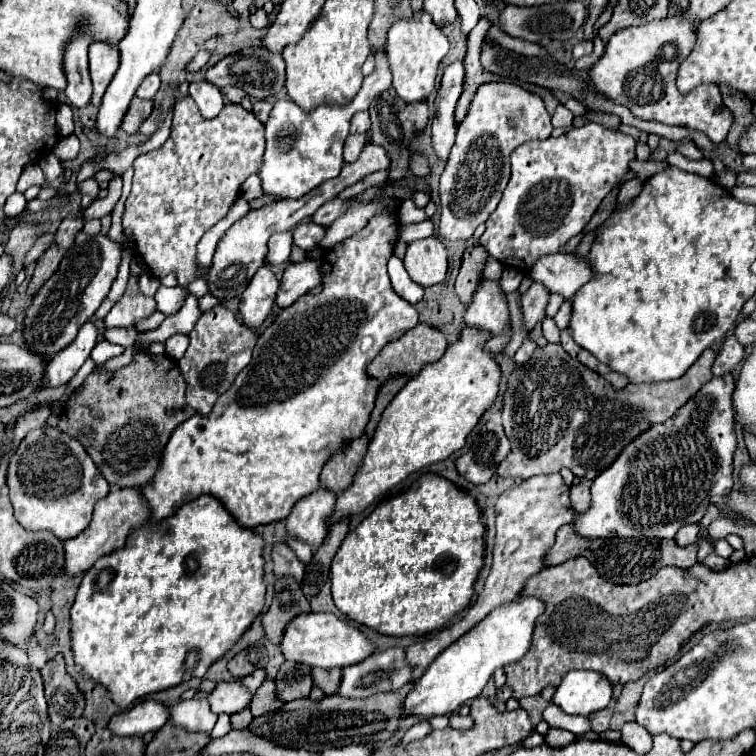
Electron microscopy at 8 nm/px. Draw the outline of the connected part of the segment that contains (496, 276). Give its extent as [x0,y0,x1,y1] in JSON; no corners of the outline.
[484,259,502,283]

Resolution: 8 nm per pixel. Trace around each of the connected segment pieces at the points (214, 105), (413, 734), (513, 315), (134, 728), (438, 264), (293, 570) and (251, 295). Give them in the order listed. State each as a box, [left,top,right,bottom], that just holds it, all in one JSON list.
[[190,81,224,119],[402,721,432,745],[504,293,528,357],[108,701,170,735],[404,235,448,287],[272,541,304,581],[240,265,278,331]]

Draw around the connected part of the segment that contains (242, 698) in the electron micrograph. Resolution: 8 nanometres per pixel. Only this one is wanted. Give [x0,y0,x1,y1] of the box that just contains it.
[210,681,254,713]

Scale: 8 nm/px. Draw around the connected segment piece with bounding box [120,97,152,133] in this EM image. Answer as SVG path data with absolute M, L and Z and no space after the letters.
M134 97L132 103L130 103L130 107L128 107L128 111L126 111L126 115L124 115L124 119L122 119L122 125L120 125L120 127L122 127L126 133L136 133L138 127L140 127L140 123L142 123L150 113L152 113L152 101L144 101L144 99Z

